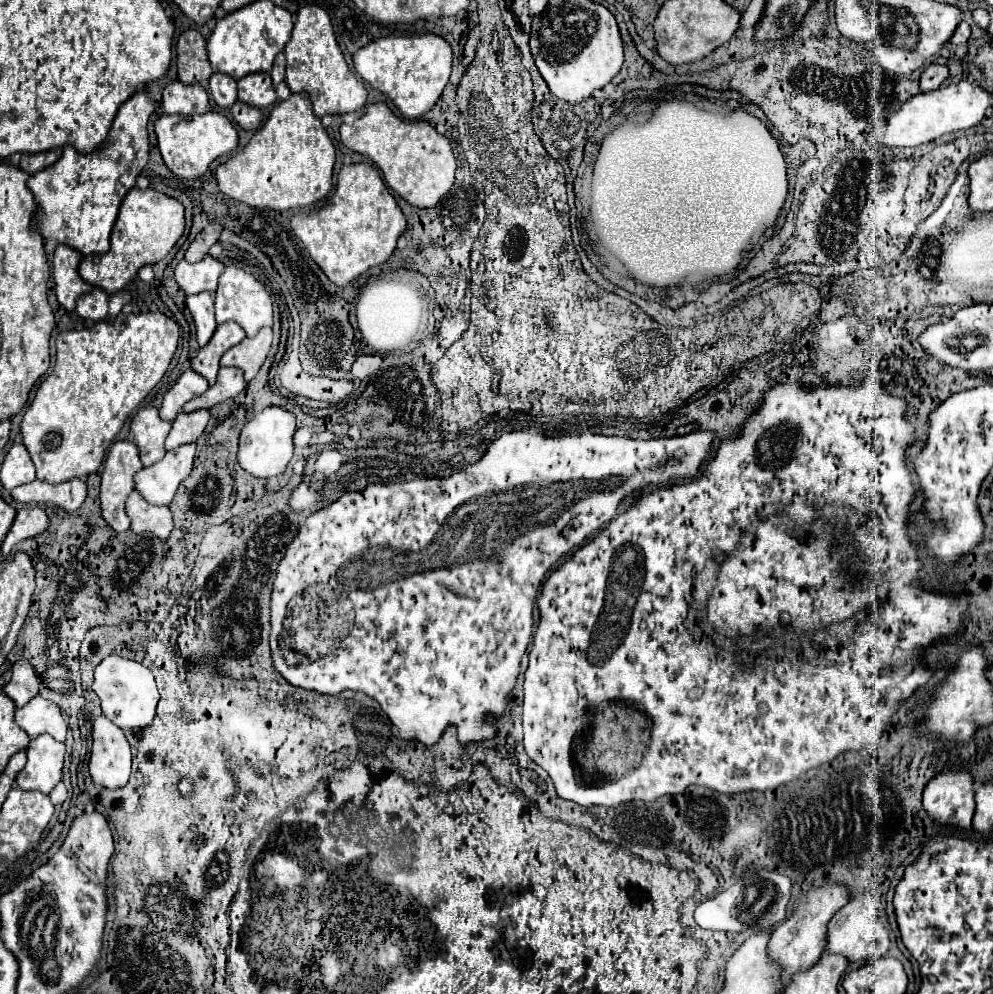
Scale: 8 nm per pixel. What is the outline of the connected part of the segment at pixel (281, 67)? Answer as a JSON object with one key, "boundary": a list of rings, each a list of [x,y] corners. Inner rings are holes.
{"boundary":[[[279,53],[275,57],[273,69],[271,69],[271,79],[273,79],[273,85],[279,85],[285,79],[285,53]]]}

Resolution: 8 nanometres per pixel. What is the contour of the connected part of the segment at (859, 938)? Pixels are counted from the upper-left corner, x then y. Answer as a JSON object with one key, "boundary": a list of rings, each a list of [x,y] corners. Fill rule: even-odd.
{"boundary":[[[853,899],[845,907],[841,907],[827,925],[827,943],[825,953],[831,955],[843,955],[849,963],[859,959],[875,959],[881,955],[887,955],[889,951],[889,929],[883,927],[877,911],[873,907],[867,907],[863,899]]]}

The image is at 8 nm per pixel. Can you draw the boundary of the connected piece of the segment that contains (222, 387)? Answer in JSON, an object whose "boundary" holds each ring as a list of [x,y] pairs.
{"boundary":[[[223,367],[219,371],[217,383],[213,387],[209,387],[203,395],[191,399],[183,407],[183,411],[193,413],[193,411],[199,411],[199,409],[211,409],[213,405],[219,405],[227,399],[237,397],[245,387],[247,387],[247,383],[243,379],[243,371],[239,371],[237,367]]]}

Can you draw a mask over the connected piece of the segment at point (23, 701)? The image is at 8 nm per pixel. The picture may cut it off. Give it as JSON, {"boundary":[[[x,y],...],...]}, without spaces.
{"boundary":[[[19,659],[13,665],[13,677],[11,681],[3,687],[3,693],[13,699],[17,707],[27,705],[37,693],[39,693],[39,683],[37,675],[33,671],[33,665],[27,659]]]}

